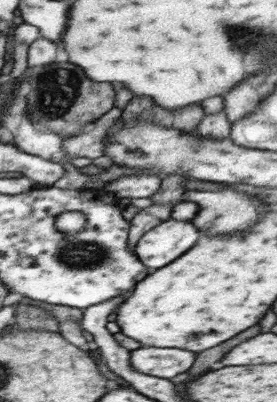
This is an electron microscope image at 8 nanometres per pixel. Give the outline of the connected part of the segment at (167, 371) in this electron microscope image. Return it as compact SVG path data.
M137 348L131 352L131 366L141 374L173 378L187 372L195 362L195 354L177 348Z

